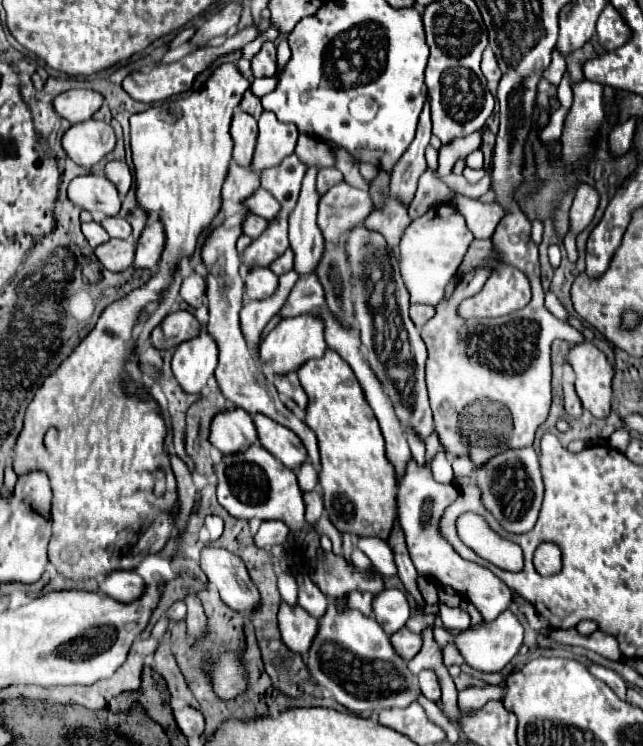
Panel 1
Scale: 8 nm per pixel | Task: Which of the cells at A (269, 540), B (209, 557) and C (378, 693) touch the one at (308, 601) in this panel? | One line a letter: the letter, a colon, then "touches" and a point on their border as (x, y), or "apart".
A: apart
B: apart
C: touches (325, 610)

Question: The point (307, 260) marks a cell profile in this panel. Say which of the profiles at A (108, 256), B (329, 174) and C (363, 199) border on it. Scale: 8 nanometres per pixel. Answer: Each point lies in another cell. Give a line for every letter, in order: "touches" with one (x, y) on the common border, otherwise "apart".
A: apart
B: touches (315, 183)
C: touches (317, 222)

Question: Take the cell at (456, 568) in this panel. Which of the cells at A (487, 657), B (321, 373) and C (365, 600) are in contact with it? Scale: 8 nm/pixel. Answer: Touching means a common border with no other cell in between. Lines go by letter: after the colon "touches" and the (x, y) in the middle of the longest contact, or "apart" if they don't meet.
A: touches (495, 616)
B: touches (397, 500)
C: apart

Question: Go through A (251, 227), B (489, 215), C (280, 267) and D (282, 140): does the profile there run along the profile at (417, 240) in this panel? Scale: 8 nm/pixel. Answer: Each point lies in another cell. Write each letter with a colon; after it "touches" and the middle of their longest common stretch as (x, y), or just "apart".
A: apart
B: touches (463, 218)
C: apart
D: apart

